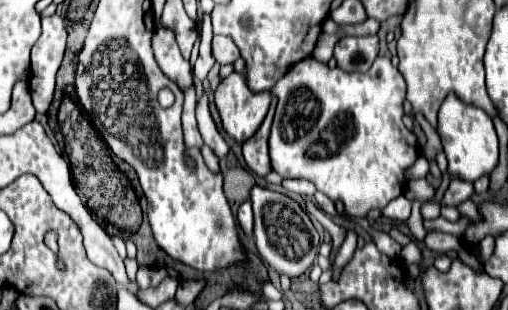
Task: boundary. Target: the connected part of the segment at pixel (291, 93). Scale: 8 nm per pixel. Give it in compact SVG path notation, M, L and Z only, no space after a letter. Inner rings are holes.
M377 56L371 70L365 74L329 68L315 58L301 60L275 84L271 94L277 98L269 136L269 154L275 172L285 178L311 180L319 192L327 194L331 200L341 200L345 212L359 218L373 208L385 208L393 198L405 192L409 182L405 172L419 158L419 144L417 136L403 124L405 80L387 56Z

